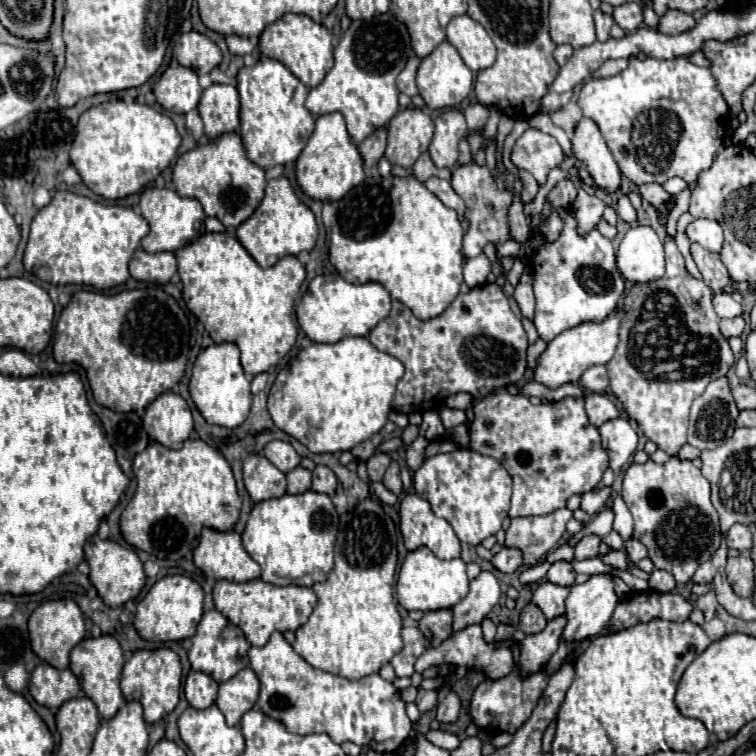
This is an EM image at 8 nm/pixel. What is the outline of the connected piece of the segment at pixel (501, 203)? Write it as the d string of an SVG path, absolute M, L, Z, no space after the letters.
M476 161L468 165L458 165L452 173L452 187L454 191L464 199L466 203L466 217L470 221L468 233L464 235L464 245L462 253L464 257L476 257L482 253L482 249L488 243L504 243L510 239L510 223L508 223L508 209L514 201L514 183L516 179L522 181L522 191L520 191L520 201L528 203L536 197L538 193L538 181L524 169L518 169L518 175L514 175L510 169L498 171L492 175L492 171L486 165L478 165Z

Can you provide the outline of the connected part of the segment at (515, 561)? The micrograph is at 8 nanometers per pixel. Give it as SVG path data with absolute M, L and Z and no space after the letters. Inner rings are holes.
M504 547L498 555L492 557L492 565L500 571L500 573L514 573L520 567L520 559L522 553L518 549L508 549Z

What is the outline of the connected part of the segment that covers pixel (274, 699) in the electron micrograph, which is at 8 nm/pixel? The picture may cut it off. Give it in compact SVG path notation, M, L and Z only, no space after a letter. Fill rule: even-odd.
M272 633L266 645L250 647L250 669L260 679L260 697L256 707L284 723L284 727L298 735L328 733L332 741L352 741L356 745L368 745L378 753L392 753L402 747L412 731L412 721L406 715L404 701L398 689L382 679L378 673L362 679L346 679L306 663L292 645L286 643L282 633Z

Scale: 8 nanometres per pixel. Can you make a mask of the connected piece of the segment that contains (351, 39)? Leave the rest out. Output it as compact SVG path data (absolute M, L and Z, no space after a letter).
M380 15L372 21L352 21L334 49L334 67L324 81L310 89L306 97L306 109L314 115L342 113L348 133L354 145L360 145L372 129L386 127L398 113L398 89L396 77L404 69L410 55L410 39L406 27L394 15Z

